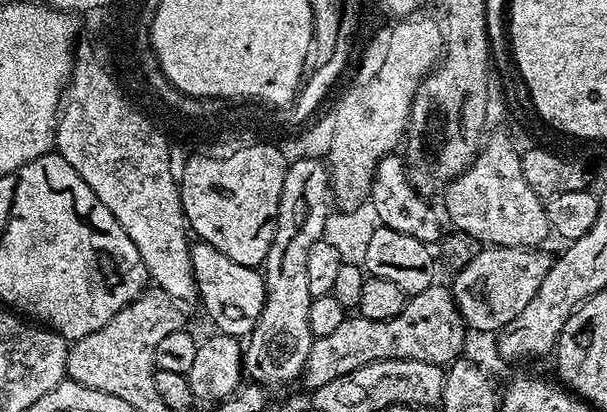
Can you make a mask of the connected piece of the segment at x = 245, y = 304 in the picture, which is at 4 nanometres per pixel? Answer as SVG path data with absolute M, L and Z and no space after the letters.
M194 242L190 245L192 270L195 274L195 285L198 288L197 299L206 307L210 320L217 331L224 336L249 337L256 326L266 301L266 282L258 268L240 266L232 262L216 246Z

